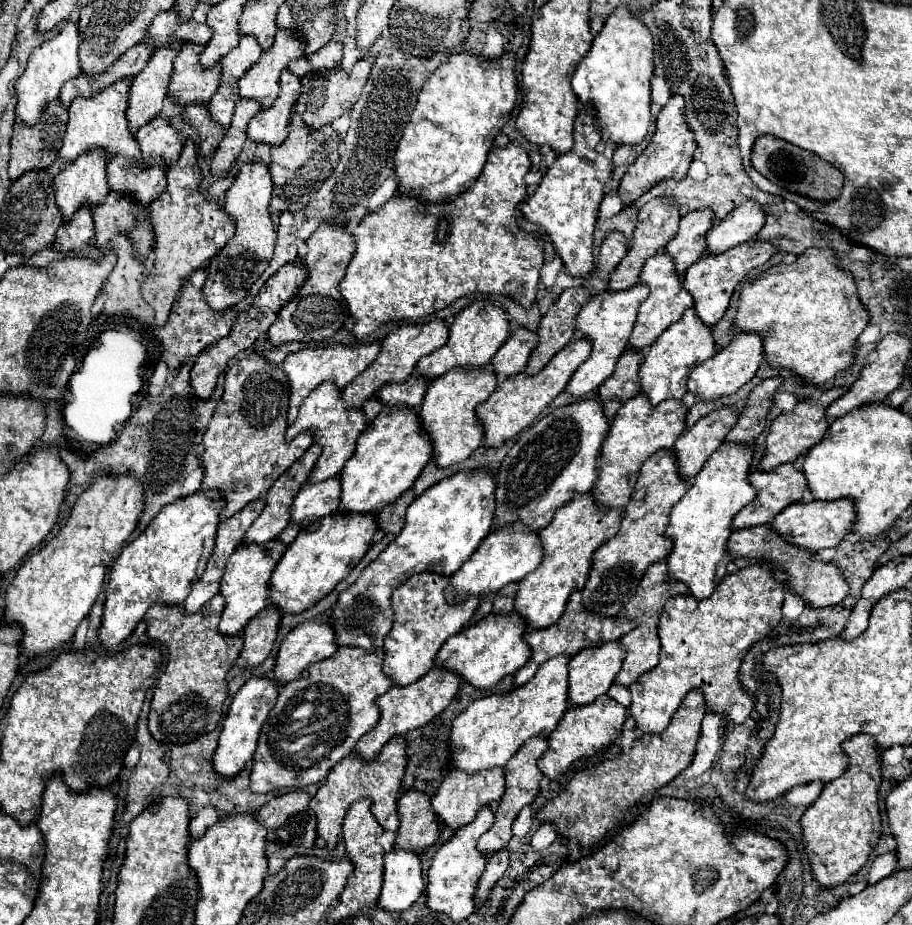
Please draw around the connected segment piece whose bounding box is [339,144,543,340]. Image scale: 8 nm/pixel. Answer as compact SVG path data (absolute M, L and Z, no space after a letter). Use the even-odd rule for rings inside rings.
M509 144L505 148L493 148L485 166L483 166L483 172L481 176L477 178L477 182L467 190L463 192L459 198L447 202L447 204L441 204L441 206L421 206L419 202L415 202L415 198L405 198L405 196L393 196L389 202L385 202L383 206L379 206L373 214L365 216L355 228L353 228L353 238L355 238L355 254L349 262L349 268L347 268L347 274L345 278L341 280L339 284L339 292L343 294L343 298L347 300L347 306L349 306L349 314L353 316L355 324L353 324L353 338L355 340L363 340L367 336L371 336L381 324L389 322L389 320L413 320L413 322L419 322L419 320L425 320L427 316L451 306L455 300L459 300L461 296L469 296L469 294L493 294L493 296L507 296L511 298L513 302L517 302L521 308L531 308L533 302L535 302L535 296L537 296L537 284L539 284L539 270L543 266L543 242L539 238L531 238L529 234L525 234L517 222L515 222L515 208L517 204L525 198L525 180L523 176L529 172L531 168L531 162L529 162L529 156L525 150Z

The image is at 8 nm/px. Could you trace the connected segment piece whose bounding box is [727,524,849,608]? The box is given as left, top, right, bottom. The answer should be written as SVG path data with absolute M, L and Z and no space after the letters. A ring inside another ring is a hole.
M769 524L763 526L755 526L755 528L745 528L745 530L735 530L727 542L727 550L731 554L733 560L743 558L743 560L751 560L751 562L769 562L773 566L781 566L783 564L783 572L789 576L787 578L787 588L791 592L795 592L801 600L805 600L805 604L809 608L825 608L825 606L833 606L839 604L847 592L849 586L843 580L841 572L827 562L815 562L811 556L811 552L801 550L793 544L787 544Z

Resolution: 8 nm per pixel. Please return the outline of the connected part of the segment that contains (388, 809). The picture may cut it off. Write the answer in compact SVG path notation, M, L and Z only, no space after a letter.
M393 738L391 742L387 742L383 746L383 750L379 752L375 762L359 762L359 758L343 758L335 768L331 768L325 784L319 786L317 794L311 798L309 808L315 812L317 816L317 838L321 838L325 842L325 850L327 854L335 850L339 838L341 838L341 826L343 826L343 818L349 810L349 806L361 798L369 798L371 804L371 814L375 816L375 820L383 826L383 830L387 832L397 832L399 826L399 818L397 818L397 794L401 790L401 778L405 772L405 740L403 738Z

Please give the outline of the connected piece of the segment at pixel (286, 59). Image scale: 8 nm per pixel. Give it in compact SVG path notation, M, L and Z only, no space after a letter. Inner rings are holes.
M277 32L273 46L263 52L259 62L251 66L239 80L239 96L251 98L267 110L279 94L279 76L287 64L303 56L303 42L289 32Z

